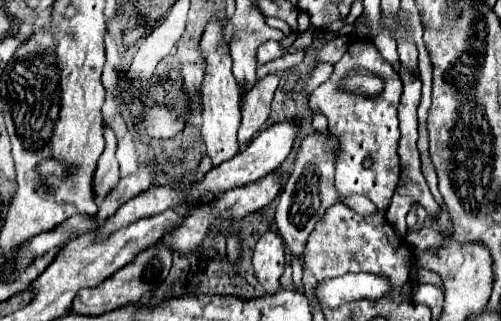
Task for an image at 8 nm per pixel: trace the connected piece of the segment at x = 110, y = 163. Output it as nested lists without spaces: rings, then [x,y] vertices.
[[[105,127],[105,151],[99,157],[93,177],[97,203],[103,201],[109,195],[109,191],[119,183],[119,163],[115,159],[115,149],[117,149],[117,137],[109,127]]]

